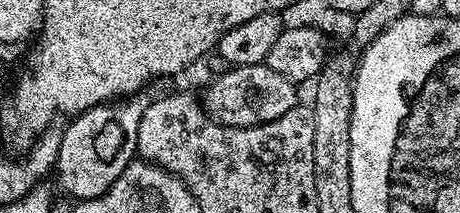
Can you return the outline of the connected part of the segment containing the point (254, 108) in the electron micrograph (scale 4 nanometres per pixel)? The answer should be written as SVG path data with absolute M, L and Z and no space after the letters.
M266 64L233 65L221 75L207 83L202 93L202 104L209 117L221 125L230 127L254 127L286 115L298 104L298 85L280 75Z

